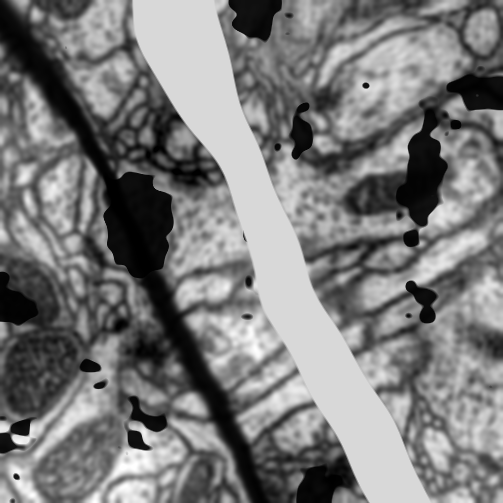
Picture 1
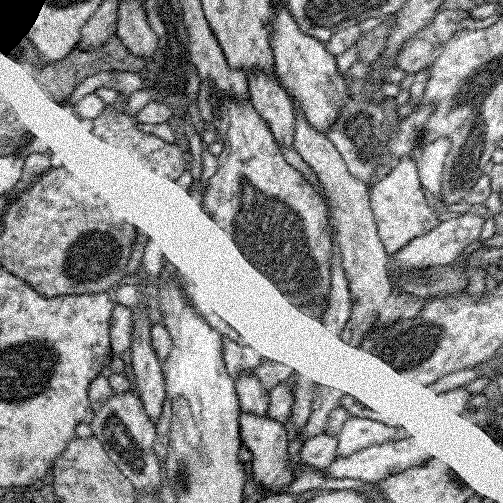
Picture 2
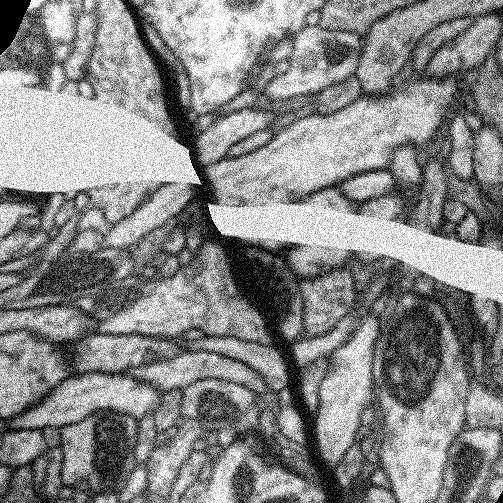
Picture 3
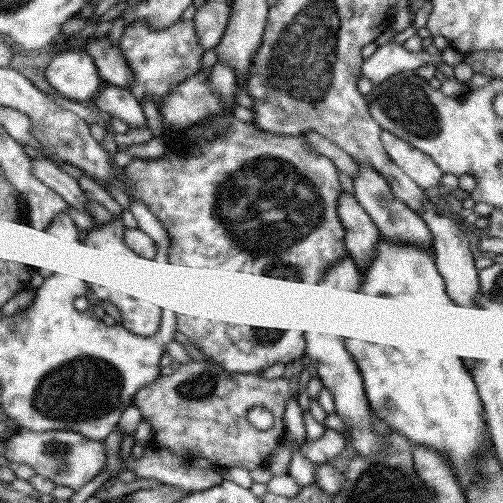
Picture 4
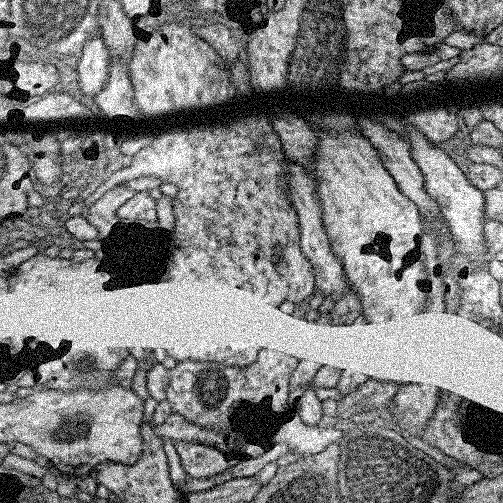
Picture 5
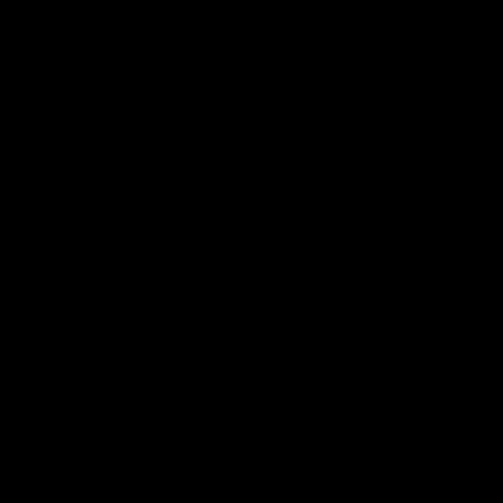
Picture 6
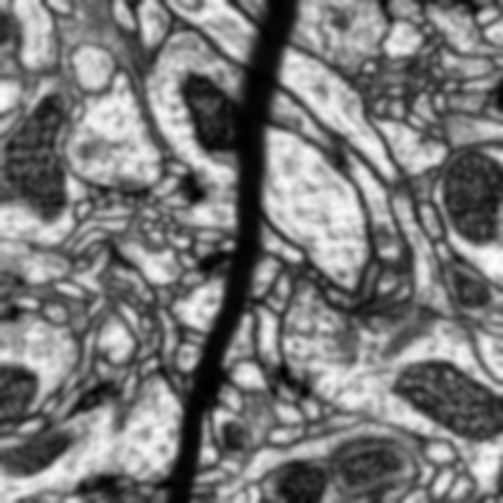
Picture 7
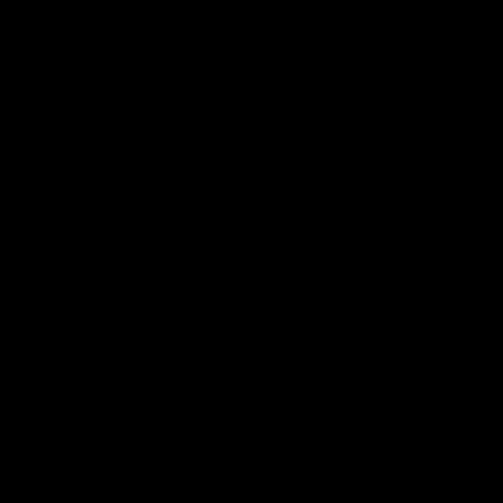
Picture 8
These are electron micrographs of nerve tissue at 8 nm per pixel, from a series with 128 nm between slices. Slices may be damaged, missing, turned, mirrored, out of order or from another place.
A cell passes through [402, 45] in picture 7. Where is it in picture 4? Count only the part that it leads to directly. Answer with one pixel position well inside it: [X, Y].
[390, 59]

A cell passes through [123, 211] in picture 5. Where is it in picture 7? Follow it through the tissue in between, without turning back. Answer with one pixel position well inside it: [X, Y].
[179, 242]

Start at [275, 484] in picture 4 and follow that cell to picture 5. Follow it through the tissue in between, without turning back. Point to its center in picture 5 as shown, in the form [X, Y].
[305, 441]

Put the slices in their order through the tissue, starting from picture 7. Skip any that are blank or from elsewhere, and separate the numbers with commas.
7, 1, 5, 4, 2, 3

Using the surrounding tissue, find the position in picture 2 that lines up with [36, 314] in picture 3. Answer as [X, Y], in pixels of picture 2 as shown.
[194, 29]

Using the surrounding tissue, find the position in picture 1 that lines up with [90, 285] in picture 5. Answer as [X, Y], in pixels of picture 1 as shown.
[115, 105]

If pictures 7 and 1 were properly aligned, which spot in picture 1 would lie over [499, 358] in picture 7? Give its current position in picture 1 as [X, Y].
[138, 487]

